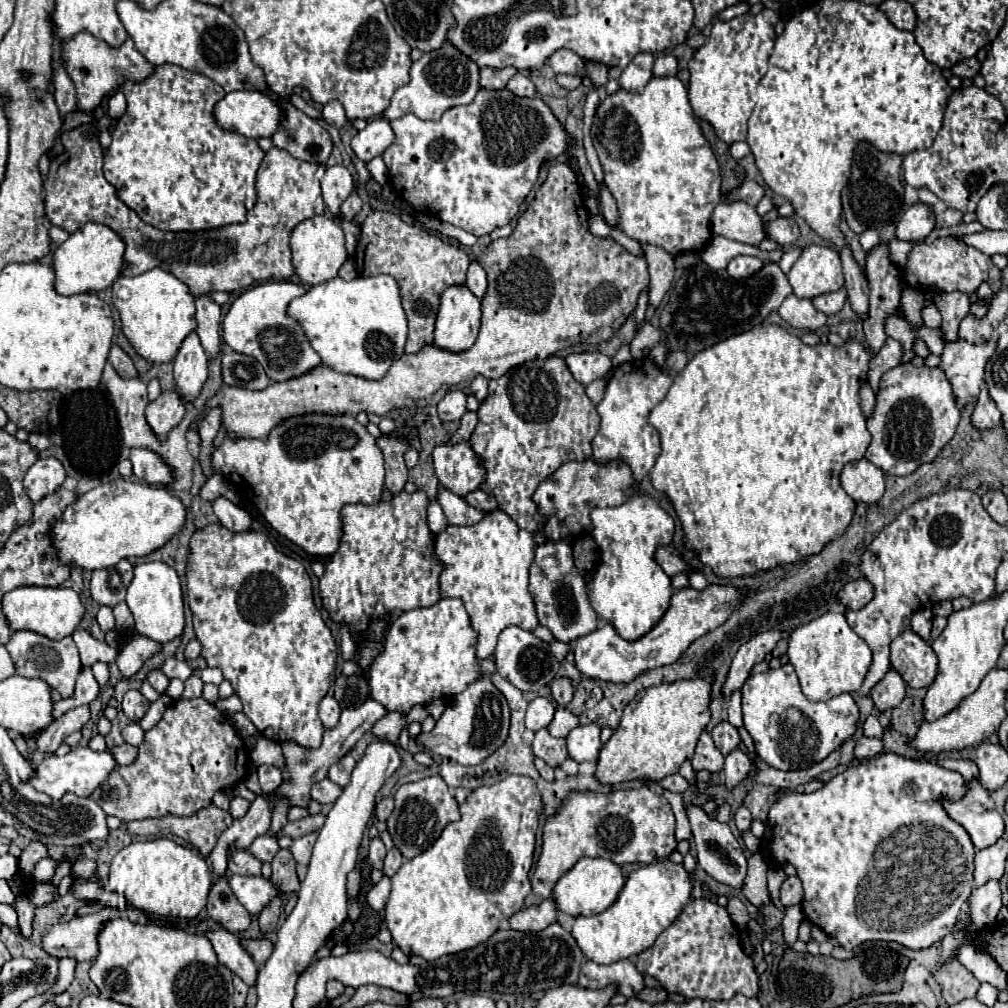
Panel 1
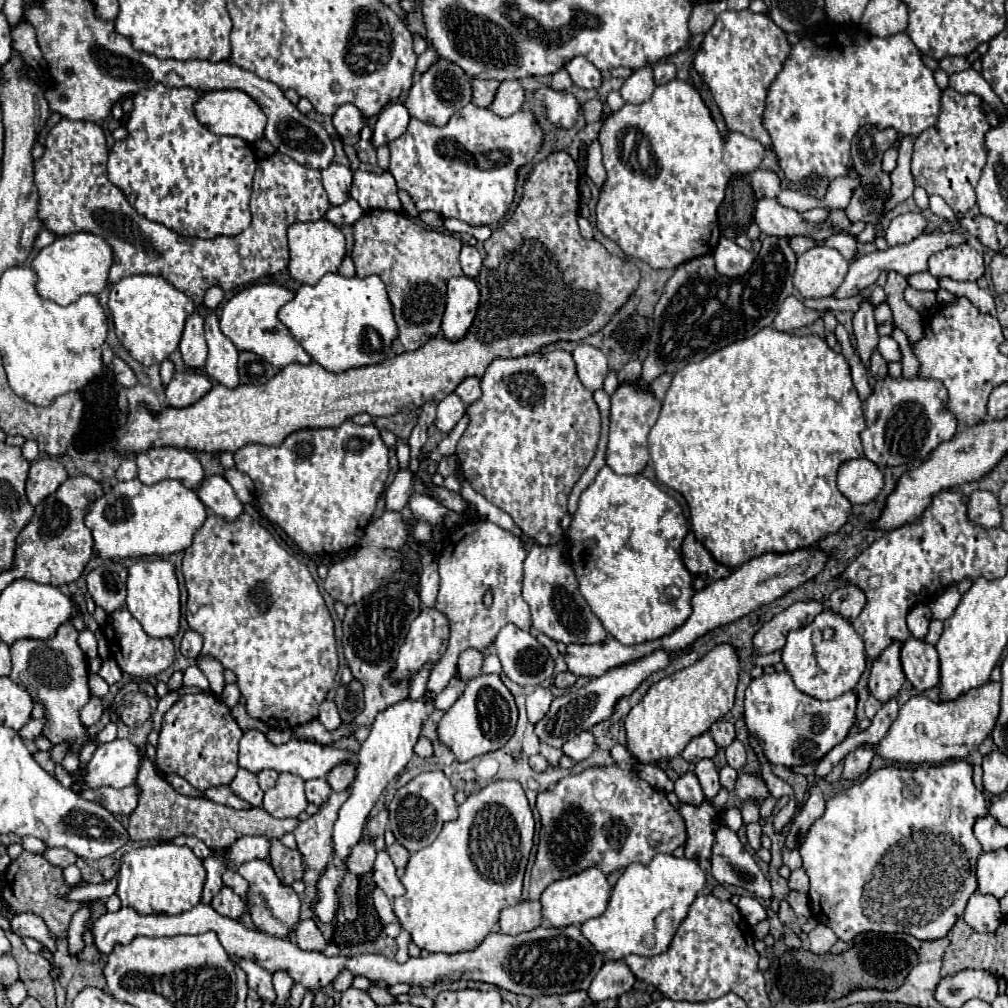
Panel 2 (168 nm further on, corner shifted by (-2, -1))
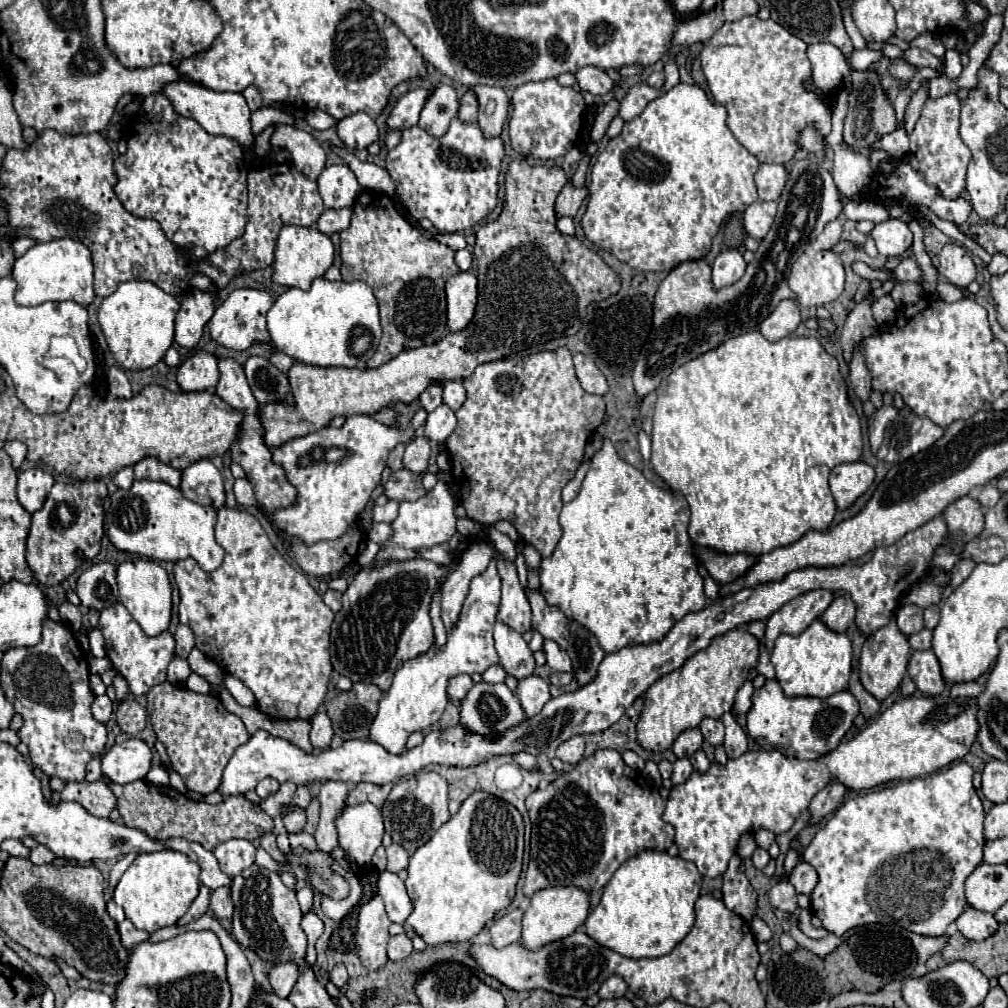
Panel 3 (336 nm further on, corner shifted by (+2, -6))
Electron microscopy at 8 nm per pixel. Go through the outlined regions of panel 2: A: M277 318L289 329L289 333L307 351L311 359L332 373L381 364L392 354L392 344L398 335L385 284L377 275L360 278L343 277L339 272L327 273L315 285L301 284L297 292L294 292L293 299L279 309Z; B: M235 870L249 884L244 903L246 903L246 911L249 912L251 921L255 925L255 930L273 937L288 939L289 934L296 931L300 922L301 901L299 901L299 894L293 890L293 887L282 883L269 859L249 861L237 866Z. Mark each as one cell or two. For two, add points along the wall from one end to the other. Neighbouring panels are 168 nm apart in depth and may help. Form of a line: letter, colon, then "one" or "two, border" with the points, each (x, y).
A: one
B: one

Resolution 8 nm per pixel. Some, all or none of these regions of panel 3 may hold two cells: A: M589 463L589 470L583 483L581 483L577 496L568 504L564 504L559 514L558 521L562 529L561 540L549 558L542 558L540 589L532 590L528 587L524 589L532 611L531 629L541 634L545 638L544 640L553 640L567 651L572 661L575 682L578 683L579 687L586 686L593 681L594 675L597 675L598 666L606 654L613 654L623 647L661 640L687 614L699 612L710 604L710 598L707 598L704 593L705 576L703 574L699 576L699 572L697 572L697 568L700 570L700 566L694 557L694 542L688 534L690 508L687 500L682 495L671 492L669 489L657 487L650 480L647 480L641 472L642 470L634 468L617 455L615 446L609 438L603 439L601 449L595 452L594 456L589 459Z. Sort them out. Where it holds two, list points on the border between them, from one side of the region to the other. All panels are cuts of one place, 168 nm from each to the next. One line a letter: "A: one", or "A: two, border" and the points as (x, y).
A: two, border (540, 588), (549, 603), (556, 605), (571, 618), (584, 625), (606, 653)

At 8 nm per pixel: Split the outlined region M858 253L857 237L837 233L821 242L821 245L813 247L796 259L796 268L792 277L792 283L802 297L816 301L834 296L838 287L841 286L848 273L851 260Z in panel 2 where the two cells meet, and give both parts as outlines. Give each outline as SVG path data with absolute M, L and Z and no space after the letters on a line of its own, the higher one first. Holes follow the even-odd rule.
M837 233L831 235L828 239L821 242L822 246L829 246L832 249L837 249L844 259L848 262L856 258L856 253L858 253L858 240L857 237L846 235L843 233Z
M818 245L798 256L792 283L807 300L834 296L847 276L848 266L837 249Z

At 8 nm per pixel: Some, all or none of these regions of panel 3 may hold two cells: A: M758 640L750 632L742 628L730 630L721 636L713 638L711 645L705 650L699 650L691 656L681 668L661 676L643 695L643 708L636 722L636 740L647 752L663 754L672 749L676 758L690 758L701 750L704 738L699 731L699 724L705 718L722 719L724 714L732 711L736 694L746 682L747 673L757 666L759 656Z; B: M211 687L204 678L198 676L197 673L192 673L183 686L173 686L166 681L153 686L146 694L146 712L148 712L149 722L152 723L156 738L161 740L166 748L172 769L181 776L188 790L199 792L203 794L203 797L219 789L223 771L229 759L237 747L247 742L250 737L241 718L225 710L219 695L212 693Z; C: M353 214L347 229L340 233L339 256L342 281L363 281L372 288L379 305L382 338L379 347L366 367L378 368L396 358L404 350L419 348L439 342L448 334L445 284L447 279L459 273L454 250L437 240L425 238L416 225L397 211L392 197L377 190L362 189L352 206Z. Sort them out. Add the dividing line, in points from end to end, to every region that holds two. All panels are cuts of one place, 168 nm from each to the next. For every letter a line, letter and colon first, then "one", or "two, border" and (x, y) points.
A: two, border (697, 727), (685, 729), (674, 740), (672, 748)
B: two, border (184, 685), (198, 693), (211, 693)
C: one

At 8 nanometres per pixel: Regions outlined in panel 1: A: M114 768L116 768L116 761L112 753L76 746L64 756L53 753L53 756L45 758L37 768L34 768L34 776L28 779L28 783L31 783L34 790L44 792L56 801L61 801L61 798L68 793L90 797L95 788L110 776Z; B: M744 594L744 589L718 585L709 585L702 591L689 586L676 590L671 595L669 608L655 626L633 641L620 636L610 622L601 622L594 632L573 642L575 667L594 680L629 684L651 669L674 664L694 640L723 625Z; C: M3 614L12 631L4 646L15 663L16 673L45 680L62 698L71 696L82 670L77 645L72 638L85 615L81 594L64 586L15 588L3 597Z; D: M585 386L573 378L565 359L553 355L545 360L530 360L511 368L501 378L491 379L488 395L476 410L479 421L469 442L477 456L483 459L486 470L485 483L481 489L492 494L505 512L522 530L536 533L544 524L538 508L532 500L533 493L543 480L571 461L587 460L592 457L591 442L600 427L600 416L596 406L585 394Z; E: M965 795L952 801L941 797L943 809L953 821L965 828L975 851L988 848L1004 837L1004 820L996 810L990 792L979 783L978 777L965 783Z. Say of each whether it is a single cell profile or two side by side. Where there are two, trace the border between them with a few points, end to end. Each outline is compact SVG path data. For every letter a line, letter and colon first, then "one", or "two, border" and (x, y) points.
A: one
B: one
C: two, border (12, 631), (30, 629), (55, 640), (61, 639), (66, 635), (71, 636)
D: one
E: one

